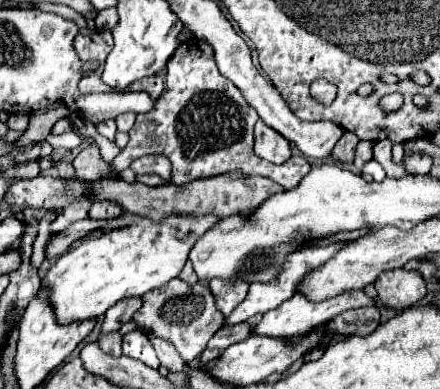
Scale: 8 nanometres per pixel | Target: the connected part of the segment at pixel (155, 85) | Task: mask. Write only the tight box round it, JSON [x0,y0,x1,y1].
[125,75,163,99]

